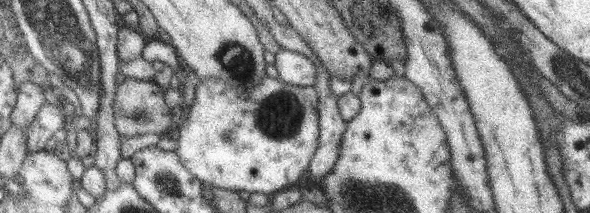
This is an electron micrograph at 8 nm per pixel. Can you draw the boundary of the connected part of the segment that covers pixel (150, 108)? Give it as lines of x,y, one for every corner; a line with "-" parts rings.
126,78
117,86
114,98
115,126
122,137
157,134
162,136
174,127
171,108
165,103
165,94
154,80
135,80

